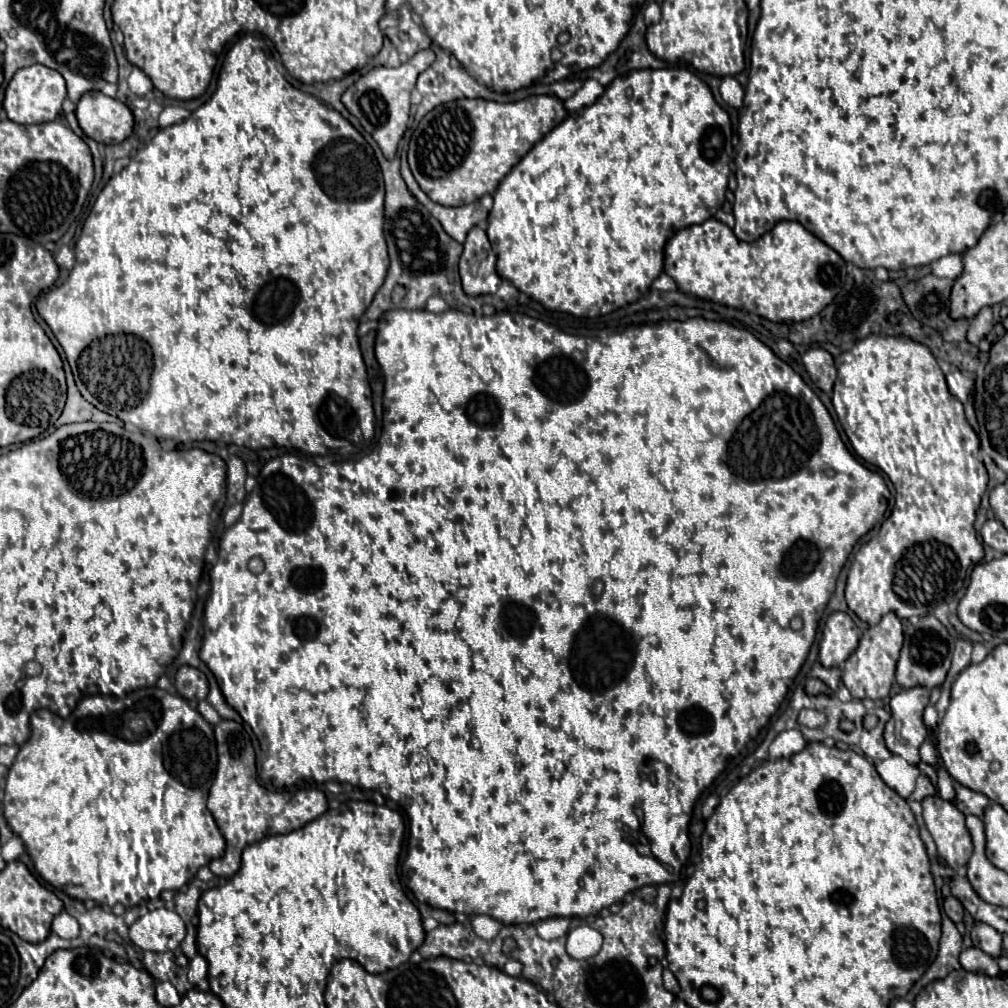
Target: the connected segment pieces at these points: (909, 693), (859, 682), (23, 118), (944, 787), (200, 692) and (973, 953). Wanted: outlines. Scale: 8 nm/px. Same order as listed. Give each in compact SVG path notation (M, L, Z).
M921 687L901 691L889 703L893 719L885 727L887 747L911 765L919 763L919 747L927 739L927 729L923 723L927 703L929 691Z
M887 613L877 625L869 627L861 641L859 649L847 659L847 665L843 669L843 683L851 691L853 699L885 699L889 695L889 689L895 681L895 665L899 659L899 651L903 645L903 625L901 619L895 613Z
M35 63L31 67L19 69L13 75L11 83L5 89L3 109L7 111L7 117L15 123L47 123L47 121L55 121L61 115L61 105L65 95L67 95L65 79L61 77L61 73Z
M937 769L937 775L939 775L939 795L947 801L953 801L955 799L955 791L953 791L953 785L951 785L951 777L945 773L945 769Z
M185 665L175 675L175 689L191 705L197 705L199 701L203 701L207 697L209 681L207 681L207 677L199 669Z
M971 947L971 949L963 949L961 951L961 967L967 969L967 971L975 971L975 973L987 973L991 977L999 975L999 967L997 967L997 961L993 957L989 957L987 953L983 953L981 949L977 947Z

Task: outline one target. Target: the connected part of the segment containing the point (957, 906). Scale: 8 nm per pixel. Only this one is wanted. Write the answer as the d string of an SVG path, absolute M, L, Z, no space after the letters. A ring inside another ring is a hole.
M949 895L949 897L945 899L945 903L943 903L943 909L945 909L945 913L949 915L949 919L951 919L953 923L959 923L959 921L963 919L965 909L963 909L963 905L959 903L959 899L957 899L957 897Z

